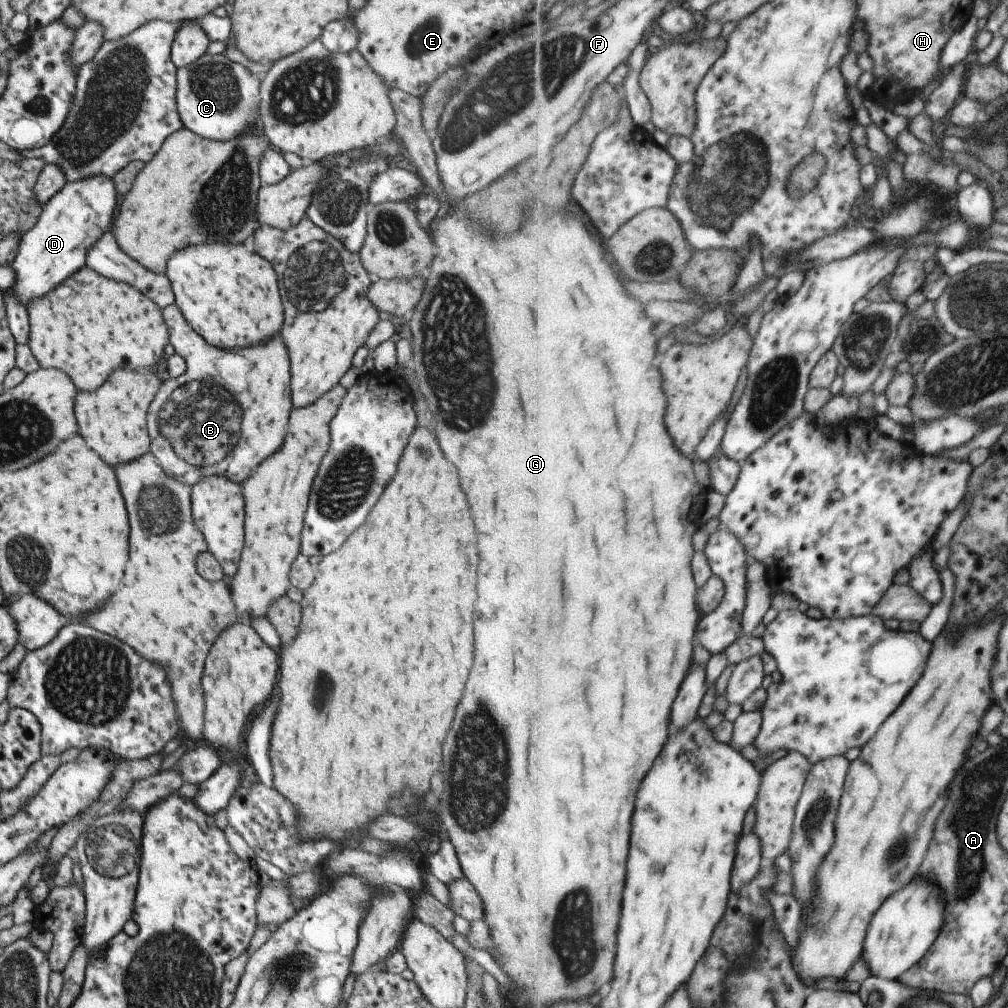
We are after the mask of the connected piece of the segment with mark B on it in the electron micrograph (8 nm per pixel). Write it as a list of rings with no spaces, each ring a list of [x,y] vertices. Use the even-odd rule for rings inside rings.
[[[174,304],[166,306],[161,311],[163,322],[166,324],[168,330],[168,343],[174,348],[174,353],[183,358],[186,367],[183,374],[180,374],[177,378],[163,381],[159,385],[156,395],[148,406],[146,427],[150,438],[149,451],[153,453],[157,464],[167,477],[174,478],[189,486],[193,486],[201,477],[213,475],[221,475],[233,482],[241,484],[241,482],[252,473],[252,470],[257,468],[257,465],[259,465],[261,461],[264,461],[267,457],[271,457],[271,454],[276,452],[277,448],[281,446],[286,428],[288,427],[288,416],[293,408],[289,396],[290,364],[287,358],[286,346],[281,342],[281,336],[277,334],[277,338],[269,337],[267,341],[261,341],[256,345],[249,345],[245,348],[231,350],[218,349],[208,345],[207,342],[189,326],[189,323],[183,318],[181,311]]]

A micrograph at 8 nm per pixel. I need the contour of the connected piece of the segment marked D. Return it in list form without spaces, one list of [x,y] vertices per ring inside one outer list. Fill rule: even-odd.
[[[101,175],[66,182],[53,196],[50,196],[43,204],[37,222],[20,238],[17,254],[9,266],[15,273],[14,283],[9,288],[14,292],[14,297],[26,306],[29,300],[47,294],[77,269],[85,266],[87,251],[100,240],[105,231],[110,230],[118,202],[112,178]]]

